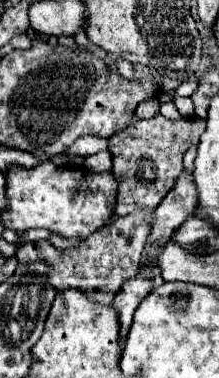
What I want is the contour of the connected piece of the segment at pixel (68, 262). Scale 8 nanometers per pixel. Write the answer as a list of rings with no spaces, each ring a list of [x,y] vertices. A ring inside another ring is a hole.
[[[153,208],[135,210],[129,216],[117,218],[109,228],[101,228],[95,234],[81,240],[77,246],[61,250],[55,248],[49,240],[39,242],[27,242],[17,250],[19,262],[51,262],[51,284],[57,290],[65,288],[83,288],[89,290],[91,298],[103,304],[111,304],[115,294],[121,290],[125,282],[129,282],[133,276],[137,276],[141,268],[141,250],[147,244],[147,238],[151,234],[151,220],[153,220]]]

